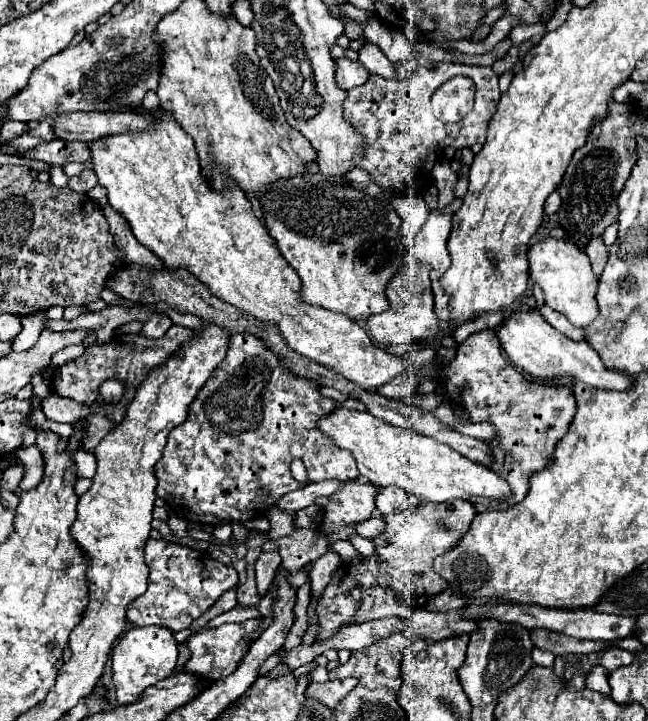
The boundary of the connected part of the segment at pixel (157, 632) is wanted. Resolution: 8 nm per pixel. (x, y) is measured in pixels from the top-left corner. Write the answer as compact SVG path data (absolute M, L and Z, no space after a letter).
M162 625L154 627L134 627L128 633L120 637L112 651L112 681L116 687L116 699L122 705L134 703L140 699L142 691L150 685L156 685L158 681L170 677L174 673L178 659L178 643L174 639L174 633L168 631Z

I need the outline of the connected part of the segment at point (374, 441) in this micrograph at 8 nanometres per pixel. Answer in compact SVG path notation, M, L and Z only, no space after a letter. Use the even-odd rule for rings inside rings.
M338 407L330 413L330 417L320 419L318 427L326 435L330 435L338 447L348 449L354 455L360 477L376 487L396 485L402 487L406 493L416 495L420 501L430 503L468 499L470 495L478 495L494 499L504 507L510 505L510 485L498 473L484 465L472 463L470 459L464 459L464 455L456 453L448 445L424 437L412 429L394 427L366 411L350 411L344 407Z

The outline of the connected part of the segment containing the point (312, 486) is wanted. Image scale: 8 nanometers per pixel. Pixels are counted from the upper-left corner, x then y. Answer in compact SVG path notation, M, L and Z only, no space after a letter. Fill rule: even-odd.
M320 481L320 483L308 483L306 487L298 489L298 491L292 491L288 493L286 497L282 497L278 501L278 507L280 509L286 509L290 513L296 513L300 509L306 509L310 507L318 497L326 495L330 497L332 493L336 493L336 489L342 489L344 481Z

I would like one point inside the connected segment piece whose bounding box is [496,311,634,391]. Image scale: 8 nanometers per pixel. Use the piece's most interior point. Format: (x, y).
(534, 346)

